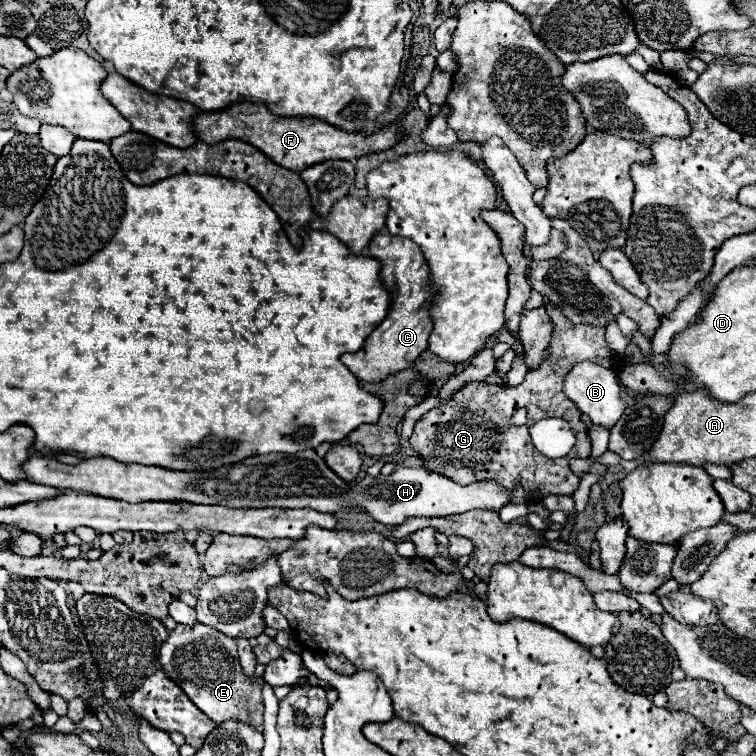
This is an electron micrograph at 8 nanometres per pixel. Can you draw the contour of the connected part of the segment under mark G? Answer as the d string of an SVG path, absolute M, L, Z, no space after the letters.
M548 305L546 311L554 321L554 335L552 335L552 341L548 345L550 353L544 357L544 361L538 367L534 367L526 373L526 379L518 387L490 385L490 383L468 383L466 387L462 387L454 395L454 405L444 405L444 407L432 409L432 411L424 413L422 419L414 425L410 445L412 445L414 451L418 451L418 457L424 461L426 471L446 475L448 479L452 479L458 485L470 485L474 481L496 481L498 485L502 485L508 491L514 491L520 485L526 491L528 499L534 501L534 503L542 503L540 499L544 499L548 495L572 495L578 489L580 477L576 477L570 471L568 461L566 461L566 467L562 467L554 459L548 459L546 455L536 451L534 445L532 445L528 429L520 429L520 427L512 425L512 415L520 407L526 407L528 409L528 425L534 425L536 421L540 421L544 417L562 417L564 421L570 423L572 431L576 435L576 445L572 447L572 451L568 453L566 459L572 459L572 457L586 459L586 457L590 457L590 437L588 437L586 425L580 421L582 413L562 393L562 383L564 383L564 375L570 371L570 367L576 361L588 359L588 355L608 355L608 365L610 365L610 351L608 351L606 341L604 341L604 329L588 327L588 325L572 327L572 323L568 323L568 319L564 319L564 315L558 307Z

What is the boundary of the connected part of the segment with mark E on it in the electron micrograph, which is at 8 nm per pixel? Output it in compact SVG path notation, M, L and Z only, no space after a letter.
M196 623L194 627L178 625L160 647L160 663L166 675L172 677L190 697L190 701L200 711L204 711L216 725L222 725L228 719L240 719L252 725L254 729L262 731L260 727L264 723L262 717L264 681L260 677L254 679L244 675L238 663L236 643L232 637L226 637L218 629L206 627L202 623Z

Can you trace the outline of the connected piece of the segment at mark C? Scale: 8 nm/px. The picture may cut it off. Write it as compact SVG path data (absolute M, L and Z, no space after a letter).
M382 231L370 241L368 255L380 261L380 277L390 293L390 311L386 319L368 335L362 349L356 353L344 353L340 361L360 381L378 383L384 381L388 375L414 367L416 359L428 349L428 335L432 331L428 299L432 291L428 281L428 263L422 251L412 241L392 237L386 231Z

